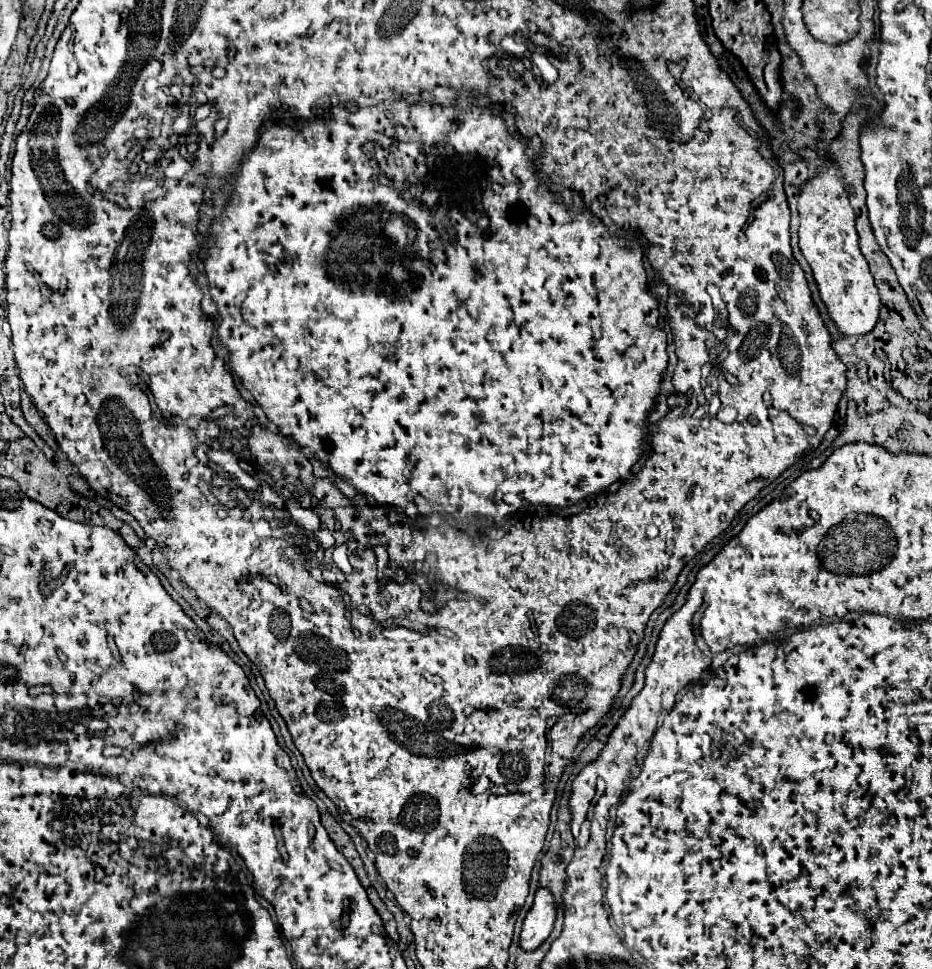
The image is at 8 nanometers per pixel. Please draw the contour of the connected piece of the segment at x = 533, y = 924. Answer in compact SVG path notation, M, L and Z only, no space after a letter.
M539 886L537 894L535 894L535 902L523 922L523 930L521 930L521 938L519 938L521 948L531 950L531 948L537 948L539 944L543 944L543 940L547 940L547 936L553 930L555 916L557 916L557 904L555 904L551 890Z

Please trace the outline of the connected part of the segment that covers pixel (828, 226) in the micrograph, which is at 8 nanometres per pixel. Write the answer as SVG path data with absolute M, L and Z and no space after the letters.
M821 164L821 172L811 178L799 194L799 212L803 216L799 224L799 246L813 270L829 318L843 336L863 336L877 324L881 298L869 272L869 264L859 248L855 212L835 170L833 164Z

